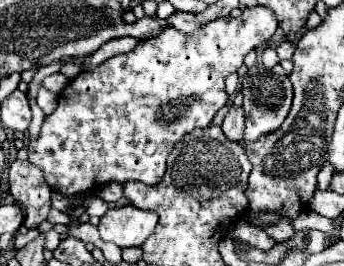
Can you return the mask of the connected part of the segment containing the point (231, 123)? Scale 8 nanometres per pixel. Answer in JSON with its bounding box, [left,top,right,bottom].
[221,107,245,141]

